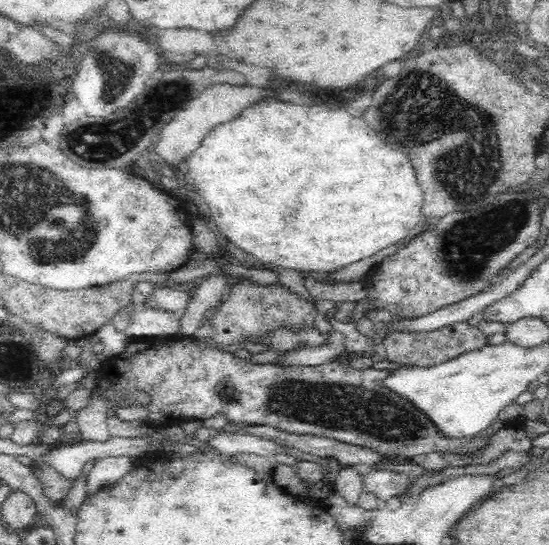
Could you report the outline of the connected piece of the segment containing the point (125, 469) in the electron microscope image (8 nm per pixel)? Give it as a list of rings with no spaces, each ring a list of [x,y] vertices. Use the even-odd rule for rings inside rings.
[[[107,457],[97,460],[95,468],[89,473],[86,484],[87,497],[100,493],[102,488],[112,487],[121,478],[132,473],[133,459],[127,457]]]

